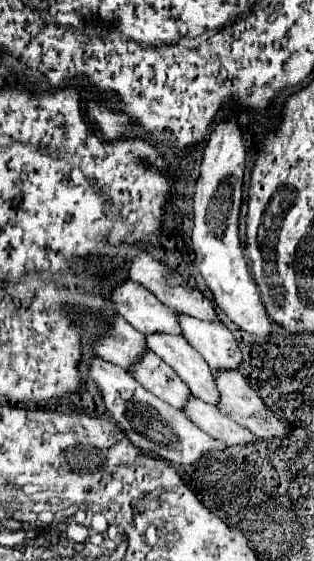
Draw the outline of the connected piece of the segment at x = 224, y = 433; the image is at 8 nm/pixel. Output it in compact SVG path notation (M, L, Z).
M194 396L188 398L188 406L182 410L200 430L210 434L216 440L222 440L226 444L248 444L254 442L256 436L246 430L244 426L238 426L224 414L220 414L212 404L206 404Z

